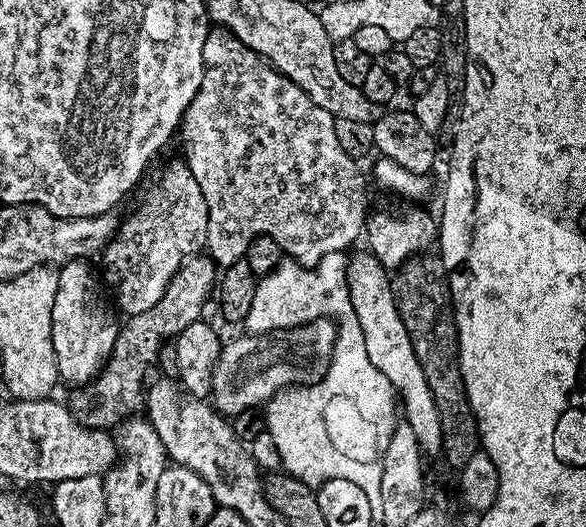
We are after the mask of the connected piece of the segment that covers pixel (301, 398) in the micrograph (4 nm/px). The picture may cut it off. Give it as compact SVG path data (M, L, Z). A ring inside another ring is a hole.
M334 252L321 258L314 268L304 268L290 258L284 259L268 276L259 280L245 328L248 333L262 334L282 332L285 328L302 328L312 320L330 318L335 321L335 349L329 370L317 383L282 388L272 400L267 401L266 431L273 436L282 467L292 476L310 486L318 486L327 480L352 480L361 486L361 490L365 490L365 498L369 498L372 509L379 510L382 506L380 457L397 423L397 392L389 378L385 378L373 362L369 362L369 354L365 351L365 334L361 334L361 322L357 322L357 314L348 296L348 259L346 253Z

